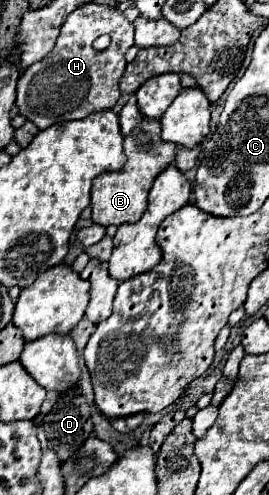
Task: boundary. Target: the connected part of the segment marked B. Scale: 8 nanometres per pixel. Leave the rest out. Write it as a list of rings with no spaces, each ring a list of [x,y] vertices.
[[[143,119],[133,133],[125,137],[125,153],[127,163],[121,171],[103,173],[93,181],[91,187],[91,209],[93,223],[97,225],[123,225],[137,223],[147,209],[147,195],[155,181],[155,177],[175,161],[177,145],[163,143],[161,139],[161,123],[157,119]]]

